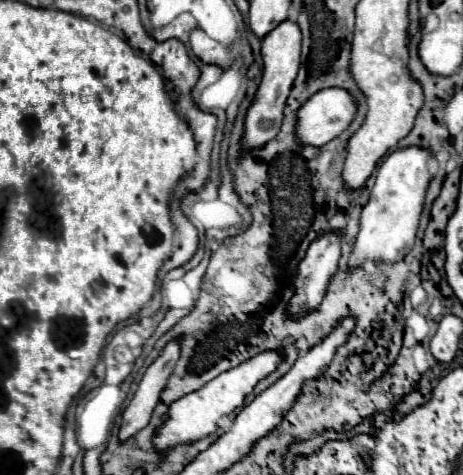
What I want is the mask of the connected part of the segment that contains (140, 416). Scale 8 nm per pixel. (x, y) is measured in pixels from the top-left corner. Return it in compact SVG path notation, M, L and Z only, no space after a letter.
M171 342L165 346L161 356L147 368L131 404L123 412L119 430L121 440L131 438L149 424L151 414L159 402L159 396L167 386L167 376L171 376L177 360L179 360L179 344Z

